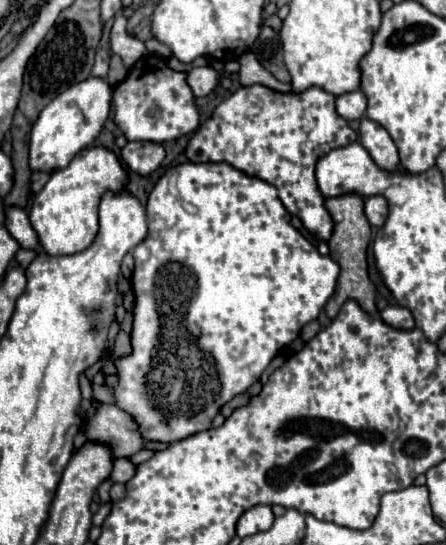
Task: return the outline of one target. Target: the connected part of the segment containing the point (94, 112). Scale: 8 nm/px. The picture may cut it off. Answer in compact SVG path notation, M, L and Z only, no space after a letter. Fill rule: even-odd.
M89 76L89 80L83 80L81 84L73 84L73 88L53 98L41 110L31 130L31 142L29 142L31 168L47 170L47 172L65 168L79 150L87 148L99 136L111 110L111 96L113 96L113 88L105 78Z

